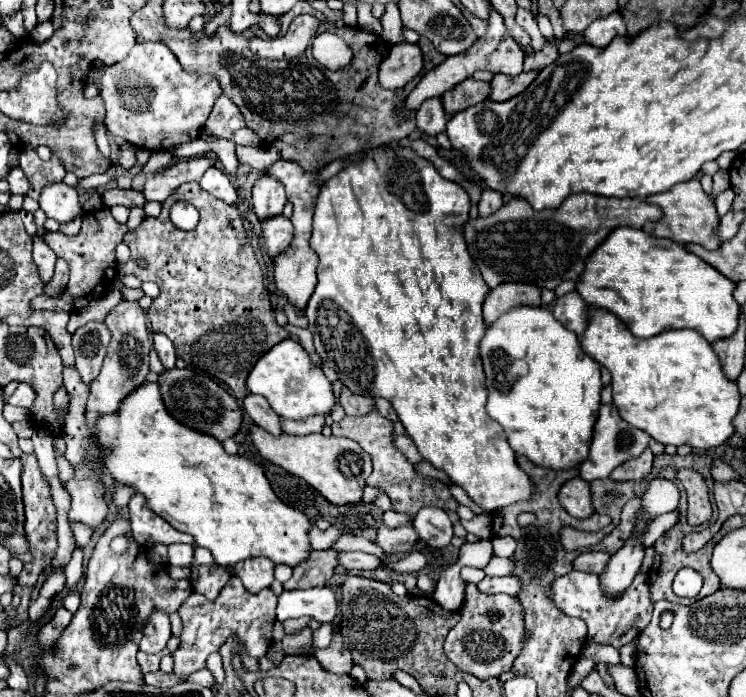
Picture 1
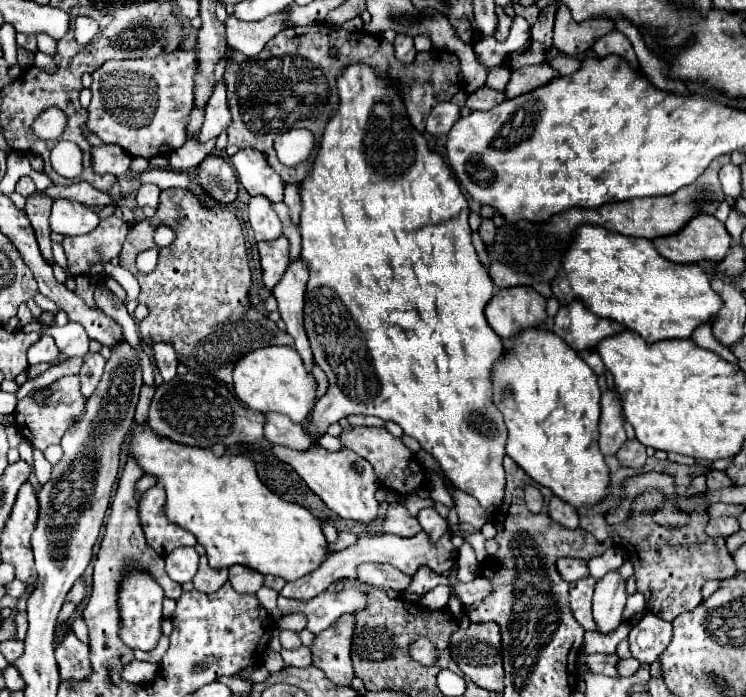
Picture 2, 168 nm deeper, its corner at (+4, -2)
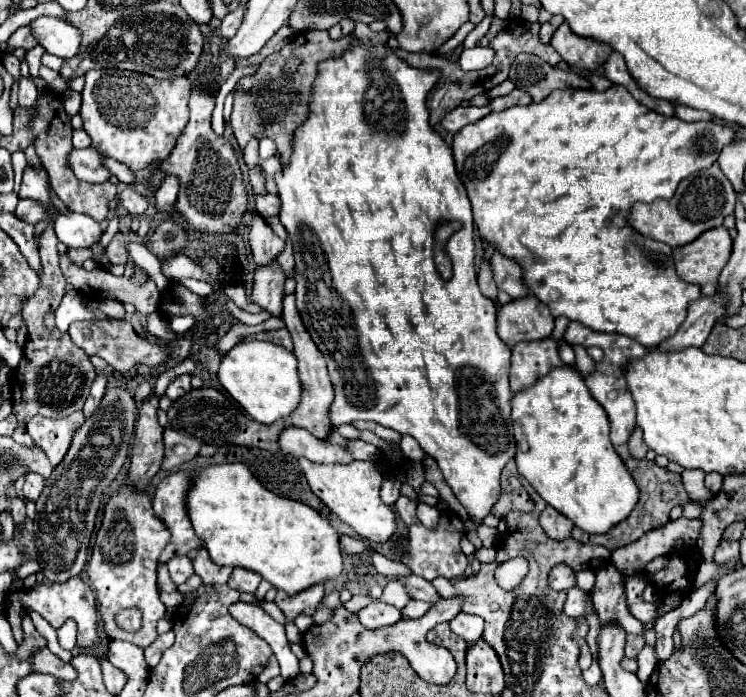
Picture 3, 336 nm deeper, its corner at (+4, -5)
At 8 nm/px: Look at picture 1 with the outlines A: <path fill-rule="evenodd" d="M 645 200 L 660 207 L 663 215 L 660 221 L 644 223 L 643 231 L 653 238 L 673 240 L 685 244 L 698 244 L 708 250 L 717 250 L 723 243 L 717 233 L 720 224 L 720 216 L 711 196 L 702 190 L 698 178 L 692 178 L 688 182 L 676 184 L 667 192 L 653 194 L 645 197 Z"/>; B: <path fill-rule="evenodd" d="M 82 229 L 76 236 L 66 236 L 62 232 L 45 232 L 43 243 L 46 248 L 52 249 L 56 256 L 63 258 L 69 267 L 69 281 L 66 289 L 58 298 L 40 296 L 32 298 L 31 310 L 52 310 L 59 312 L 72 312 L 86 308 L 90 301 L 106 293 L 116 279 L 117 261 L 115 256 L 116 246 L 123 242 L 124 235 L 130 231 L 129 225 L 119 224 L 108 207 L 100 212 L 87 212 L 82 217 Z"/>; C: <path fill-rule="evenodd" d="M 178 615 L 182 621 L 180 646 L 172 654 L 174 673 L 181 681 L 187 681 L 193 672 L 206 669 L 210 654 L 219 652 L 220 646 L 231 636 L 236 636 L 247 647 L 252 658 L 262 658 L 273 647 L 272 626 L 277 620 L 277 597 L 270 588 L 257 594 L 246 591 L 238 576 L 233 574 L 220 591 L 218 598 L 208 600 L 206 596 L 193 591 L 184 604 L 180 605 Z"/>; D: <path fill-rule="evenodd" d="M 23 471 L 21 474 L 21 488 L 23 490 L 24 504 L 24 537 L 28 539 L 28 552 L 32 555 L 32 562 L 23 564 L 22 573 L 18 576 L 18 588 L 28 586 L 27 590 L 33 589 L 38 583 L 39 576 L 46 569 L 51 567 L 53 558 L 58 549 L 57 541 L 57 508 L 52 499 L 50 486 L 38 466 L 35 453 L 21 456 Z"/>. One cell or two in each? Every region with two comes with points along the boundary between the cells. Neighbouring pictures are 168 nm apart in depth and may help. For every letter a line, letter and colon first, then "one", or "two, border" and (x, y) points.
A: one
B: one
C: one
D: one

